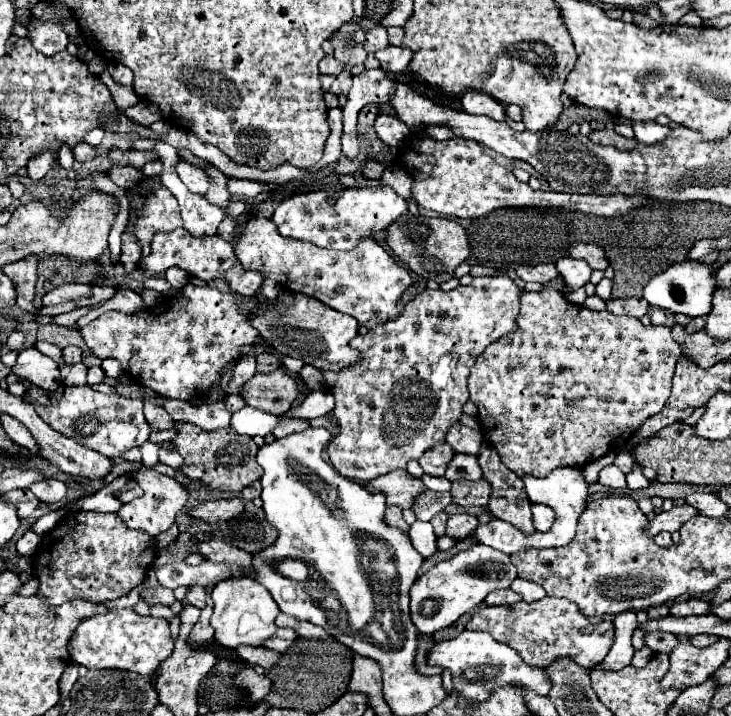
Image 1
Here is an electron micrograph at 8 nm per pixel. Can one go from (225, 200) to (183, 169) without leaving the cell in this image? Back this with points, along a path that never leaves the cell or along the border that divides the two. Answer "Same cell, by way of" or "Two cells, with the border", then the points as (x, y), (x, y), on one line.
Two cells, with the border (204, 196), (210, 190), (211, 185), (211, 179), (208, 179), (208, 174), (206, 173), (206, 170)

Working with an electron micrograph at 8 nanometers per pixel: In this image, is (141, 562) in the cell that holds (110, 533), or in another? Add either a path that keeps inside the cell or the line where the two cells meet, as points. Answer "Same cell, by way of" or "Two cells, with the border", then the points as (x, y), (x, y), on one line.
Same cell, by way of (134, 546), (138, 559)

